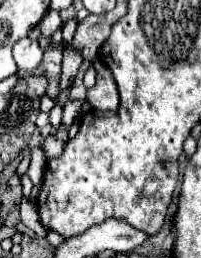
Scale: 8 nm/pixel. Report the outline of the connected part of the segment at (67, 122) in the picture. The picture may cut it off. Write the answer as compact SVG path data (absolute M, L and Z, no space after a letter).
M79 100L69 101L67 105L63 108L63 117L62 124L64 124L68 129L79 114L79 110L81 110L82 102Z

